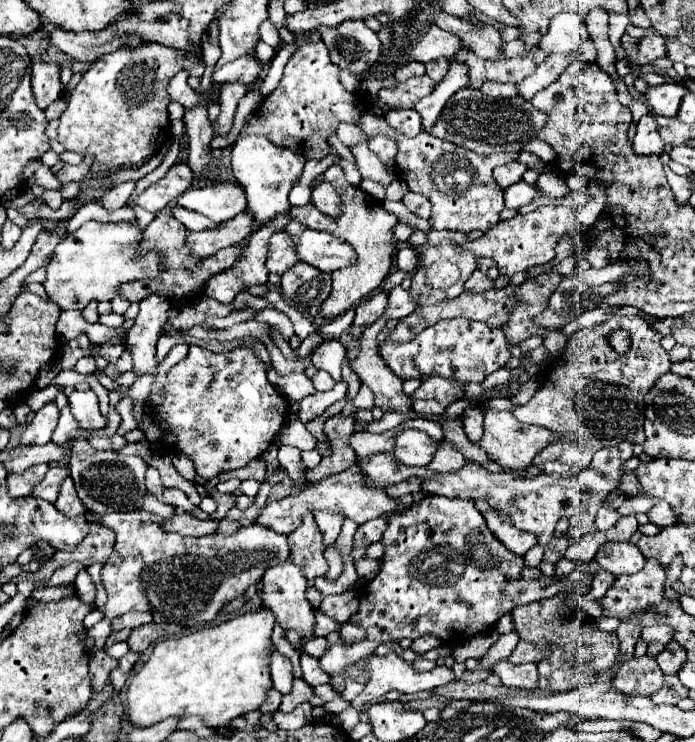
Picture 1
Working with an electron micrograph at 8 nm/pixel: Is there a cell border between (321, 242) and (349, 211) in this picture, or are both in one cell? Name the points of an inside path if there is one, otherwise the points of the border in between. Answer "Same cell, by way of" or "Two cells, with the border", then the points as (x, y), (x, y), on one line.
Two cells, with the border (308, 228), (325, 231), (344, 238), (356, 250), (358, 258), (355, 265), (331, 274)

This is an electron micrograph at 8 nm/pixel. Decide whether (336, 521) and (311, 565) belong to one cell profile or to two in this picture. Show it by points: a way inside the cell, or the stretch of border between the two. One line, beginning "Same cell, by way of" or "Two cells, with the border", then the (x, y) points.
Two cells, with the border (314, 514), (316, 523), (318, 524), (318, 529), (320, 530), (320, 533), (322, 533), (323, 537), (323, 541), (321, 542), (321, 548), (323, 552)

